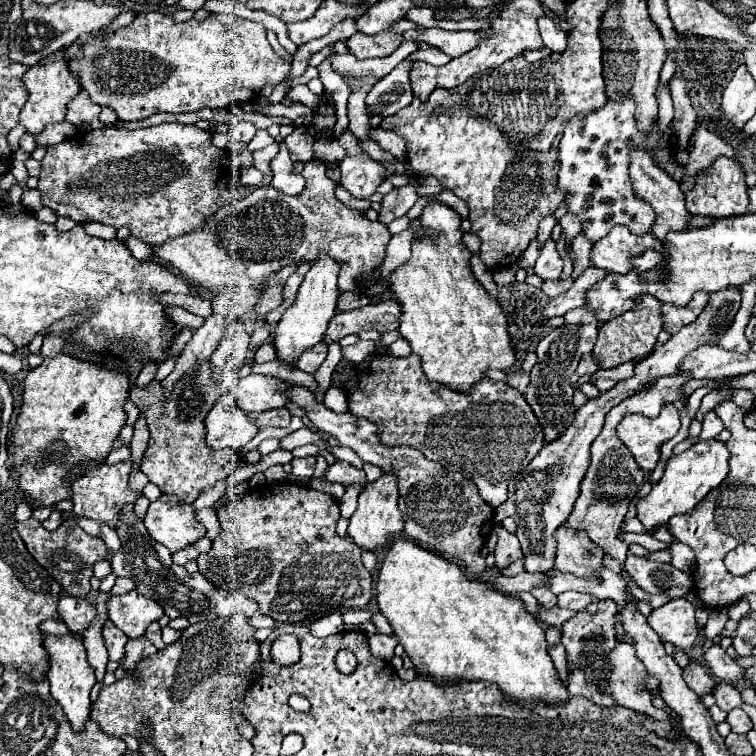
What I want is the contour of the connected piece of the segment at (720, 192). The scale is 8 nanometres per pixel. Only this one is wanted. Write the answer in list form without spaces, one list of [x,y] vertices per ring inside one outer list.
[[[719,156],[709,168],[707,174],[697,174],[695,176],[695,186],[685,192],[687,200],[687,210],[693,216],[711,216],[711,218],[725,218],[725,216],[735,216],[747,212],[747,186],[745,186],[745,172],[741,164],[733,158]]]

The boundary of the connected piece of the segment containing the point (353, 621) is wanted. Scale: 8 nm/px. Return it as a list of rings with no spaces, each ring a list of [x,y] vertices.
[[[348,610],[343,614],[343,621],[346,625],[360,625],[370,620],[371,617],[372,613],[368,610]]]

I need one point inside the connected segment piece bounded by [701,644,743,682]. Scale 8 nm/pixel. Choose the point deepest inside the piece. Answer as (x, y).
(718, 662)

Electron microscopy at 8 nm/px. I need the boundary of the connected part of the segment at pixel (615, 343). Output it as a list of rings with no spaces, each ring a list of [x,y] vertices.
[[[647,294],[635,300],[635,308],[625,312],[623,316],[617,316],[613,320],[607,320],[599,326],[599,338],[593,348],[595,362],[601,364],[601,368],[615,368],[623,362],[637,360],[641,356],[649,356],[657,344],[657,336],[663,328],[663,316],[661,316],[661,302]]]

